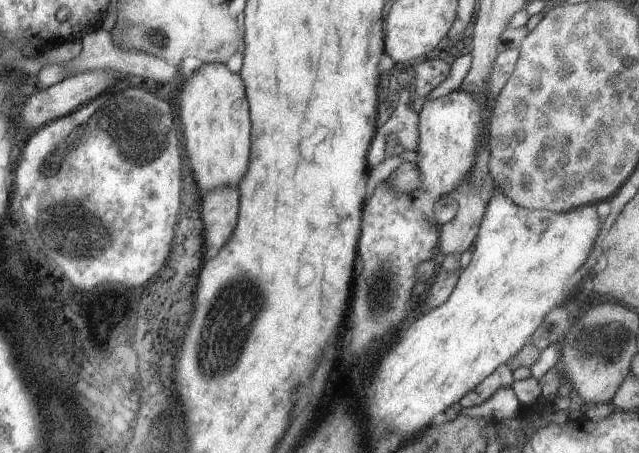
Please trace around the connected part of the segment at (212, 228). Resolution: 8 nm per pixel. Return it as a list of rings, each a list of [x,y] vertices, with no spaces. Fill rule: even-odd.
[[[223,186],[202,194],[203,263],[217,256],[234,234],[241,206],[240,195],[238,186]]]

